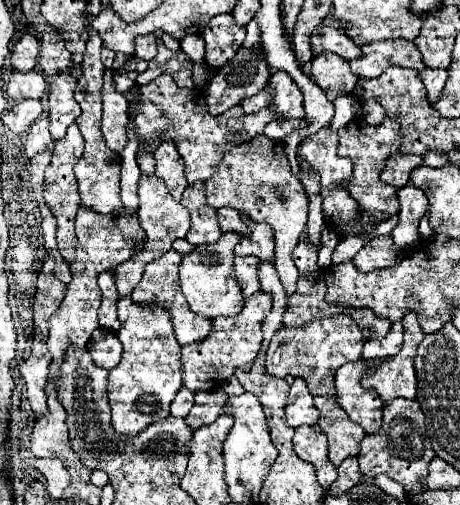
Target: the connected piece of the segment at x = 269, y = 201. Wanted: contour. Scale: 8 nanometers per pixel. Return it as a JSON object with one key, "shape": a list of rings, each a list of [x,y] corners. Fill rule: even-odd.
{"shape":[[[258,135],[250,143],[238,145],[232,151],[228,151],[220,163],[218,173],[206,181],[206,203],[214,209],[220,207],[240,209],[248,213],[252,221],[268,223],[274,229],[276,235],[274,267],[278,271],[286,295],[292,295],[296,291],[296,279],[298,279],[298,269],[292,263],[292,251],[296,249],[296,243],[300,243],[300,237],[306,227],[308,197],[298,177],[294,177],[290,171],[284,145],[266,135]]]}

